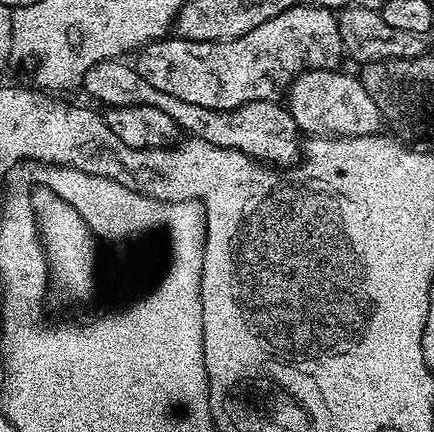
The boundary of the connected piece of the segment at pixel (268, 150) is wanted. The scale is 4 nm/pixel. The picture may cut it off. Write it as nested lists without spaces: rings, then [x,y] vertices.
[[[124,59],[94,63],[94,67],[86,71],[82,89],[85,89],[94,100],[102,101],[102,105],[106,107],[114,105],[158,107],[158,111],[166,111],[166,115],[170,115],[170,119],[174,119],[176,126],[189,138],[197,137],[208,143],[214,143],[218,149],[237,149],[247,157],[255,157],[261,163],[292,163],[302,153],[301,130],[296,128],[294,119],[279,100],[251,101],[237,109],[198,107],[198,103],[186,103],[183,99],[174,99],[174,95],[166,95],[166,91],[158,91],[158,87],[142,79],[135,64]]]

